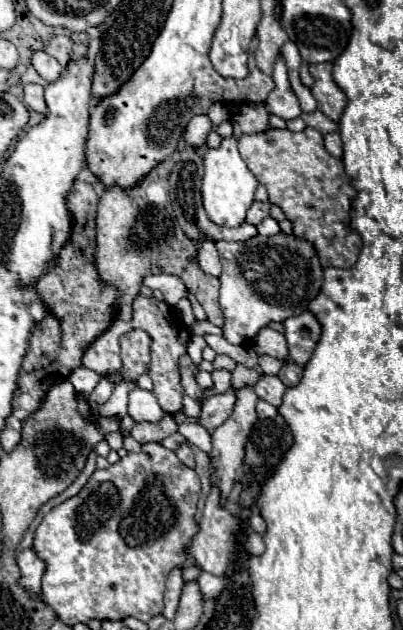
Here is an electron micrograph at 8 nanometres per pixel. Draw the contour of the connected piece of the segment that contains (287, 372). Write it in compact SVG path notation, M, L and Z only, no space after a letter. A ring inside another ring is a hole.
M293 363L283 365L281 371L279 371L279 377L287 387L297 387L301 383L301 377L303 377L303 367L301 365L293 365Z

